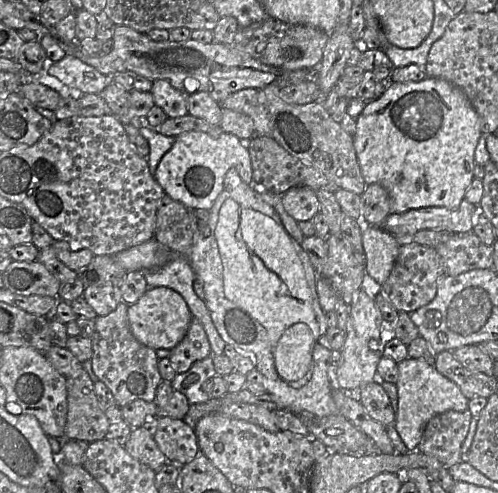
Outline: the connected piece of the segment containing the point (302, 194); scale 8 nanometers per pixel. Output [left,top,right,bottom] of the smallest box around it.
[281,186,320,222]

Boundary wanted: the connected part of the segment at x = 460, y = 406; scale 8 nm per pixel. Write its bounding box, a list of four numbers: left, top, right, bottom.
[394,357,469,452]

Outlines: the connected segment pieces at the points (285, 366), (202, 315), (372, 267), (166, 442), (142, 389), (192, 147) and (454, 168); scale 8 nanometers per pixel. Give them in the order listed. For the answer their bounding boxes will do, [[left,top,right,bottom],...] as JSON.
[[273,323,314,382],[143,256,226,355],[361,217,399,285],[153,417,201,467],[91,302,163,407],[153,131,253,210],[353,77,482,213]]

